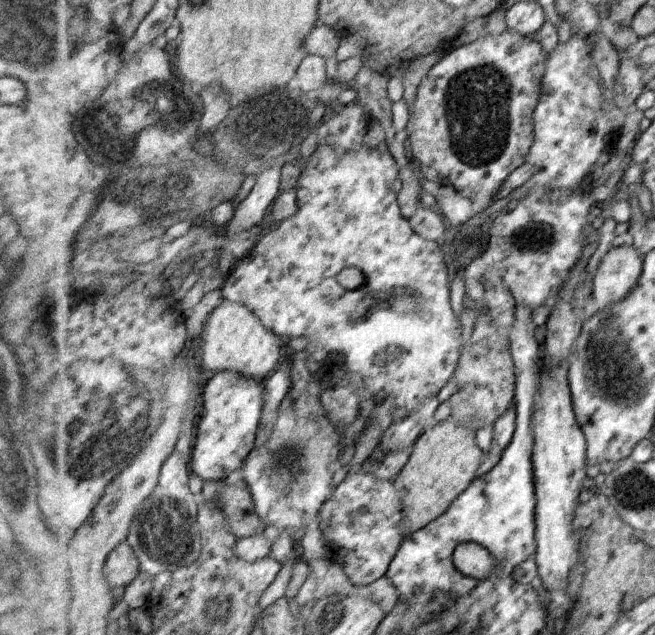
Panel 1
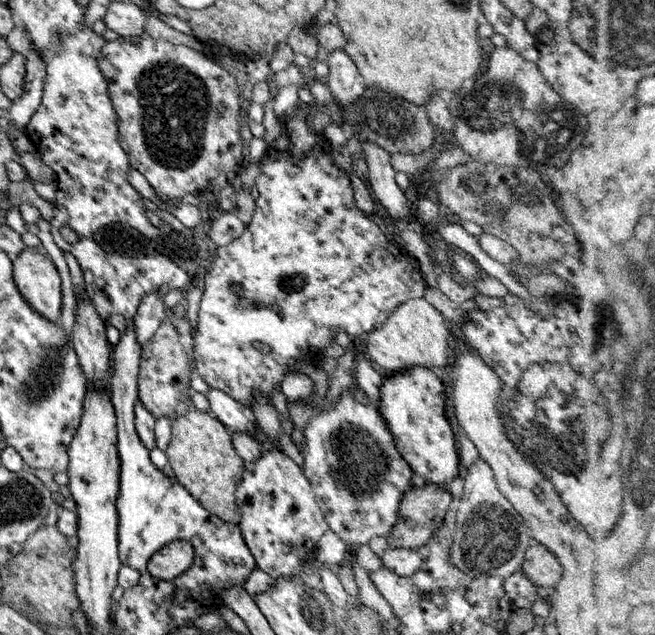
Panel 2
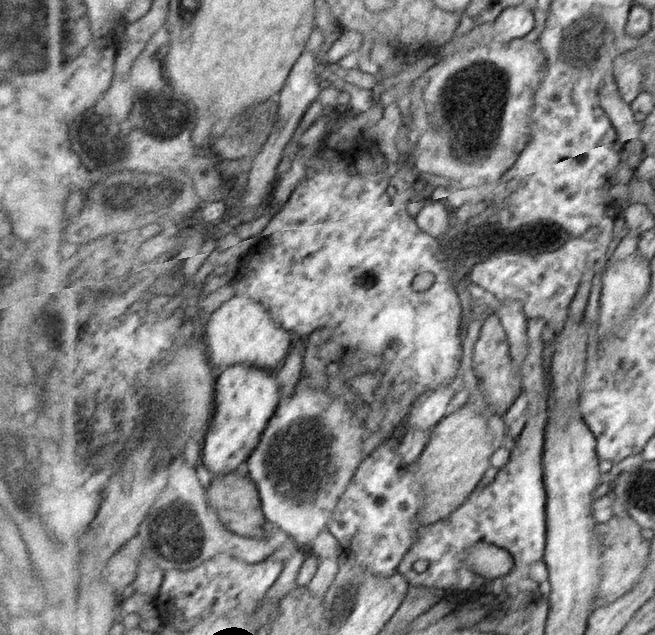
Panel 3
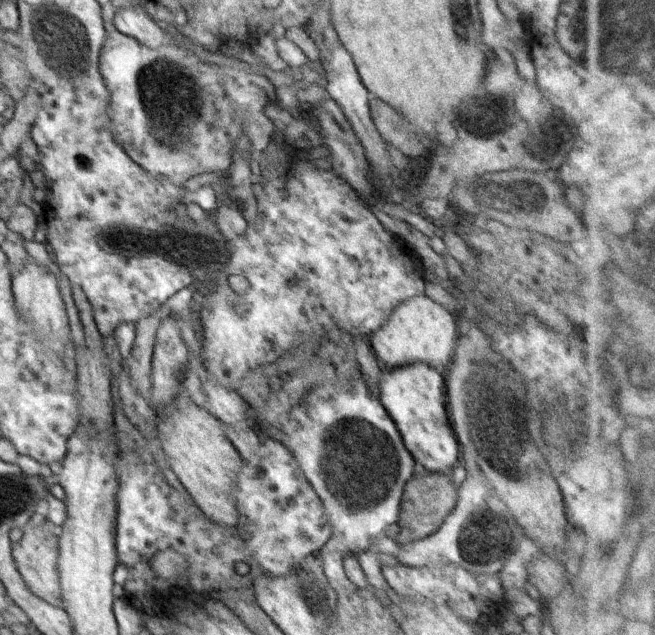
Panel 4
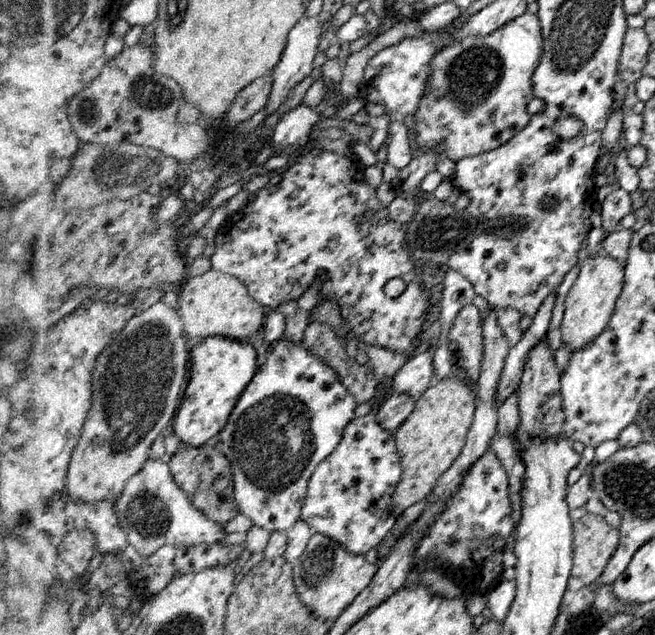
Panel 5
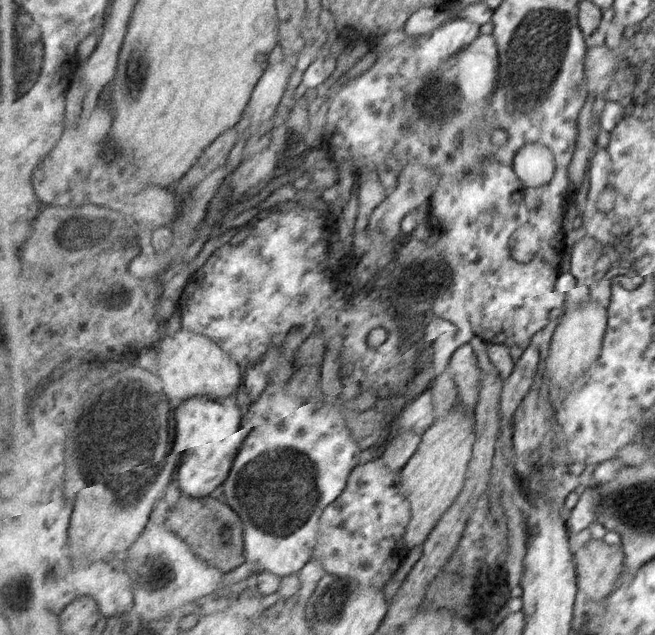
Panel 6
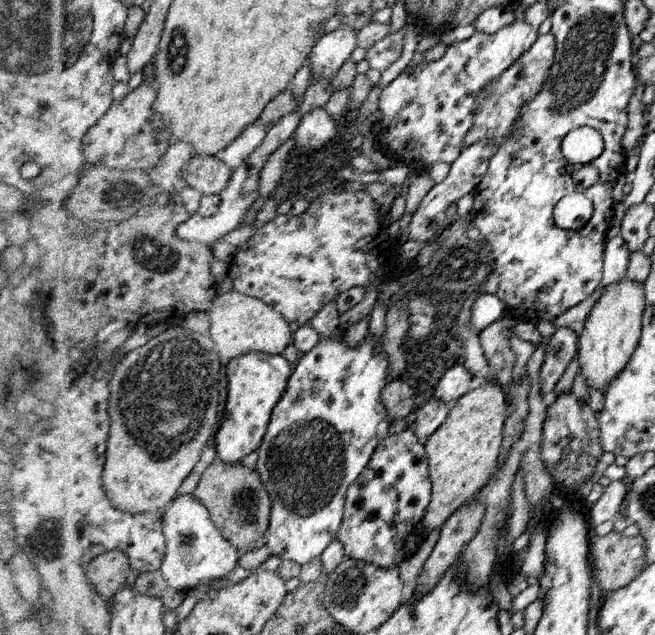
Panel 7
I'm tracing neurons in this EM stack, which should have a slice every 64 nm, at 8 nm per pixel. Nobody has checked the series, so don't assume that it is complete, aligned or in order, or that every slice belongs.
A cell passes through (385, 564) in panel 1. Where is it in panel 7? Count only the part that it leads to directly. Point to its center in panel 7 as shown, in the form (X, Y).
(384, 518)

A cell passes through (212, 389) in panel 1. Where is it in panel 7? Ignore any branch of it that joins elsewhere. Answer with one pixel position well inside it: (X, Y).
(259, 382)

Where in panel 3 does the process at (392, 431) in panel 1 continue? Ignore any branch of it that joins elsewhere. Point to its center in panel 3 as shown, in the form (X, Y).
(426, 413)

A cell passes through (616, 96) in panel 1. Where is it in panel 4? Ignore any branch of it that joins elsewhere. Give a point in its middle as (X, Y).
(12, 75)

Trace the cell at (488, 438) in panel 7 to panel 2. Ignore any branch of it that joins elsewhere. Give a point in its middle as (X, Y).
(200, 452)

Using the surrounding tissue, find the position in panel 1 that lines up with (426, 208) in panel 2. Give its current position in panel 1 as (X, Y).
(223, 210)

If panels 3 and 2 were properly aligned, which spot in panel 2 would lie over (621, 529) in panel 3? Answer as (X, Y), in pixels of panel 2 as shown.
(45, 542)

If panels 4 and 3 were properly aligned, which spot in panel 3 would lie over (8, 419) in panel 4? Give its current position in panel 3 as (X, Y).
(654, 417)

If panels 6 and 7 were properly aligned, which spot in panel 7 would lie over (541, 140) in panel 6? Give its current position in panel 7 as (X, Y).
(589, 125)

